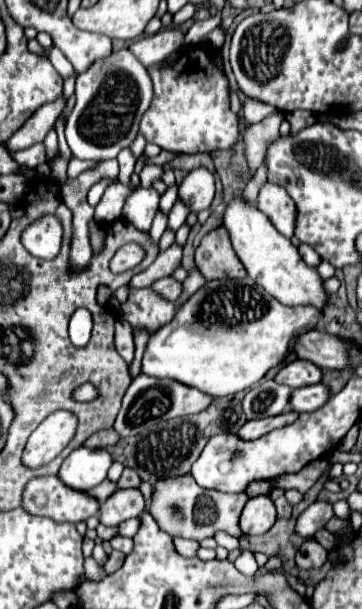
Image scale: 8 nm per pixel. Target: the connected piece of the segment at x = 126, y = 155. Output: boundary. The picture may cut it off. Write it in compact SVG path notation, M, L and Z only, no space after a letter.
M128 148L128 150L124 150L122 154L118 154L118 162L120 162L120 174L118 174L118 182L126 184L126 186L132 186L132 184L130 184L130 174L134 172L136 158L132 156L130 148Z

